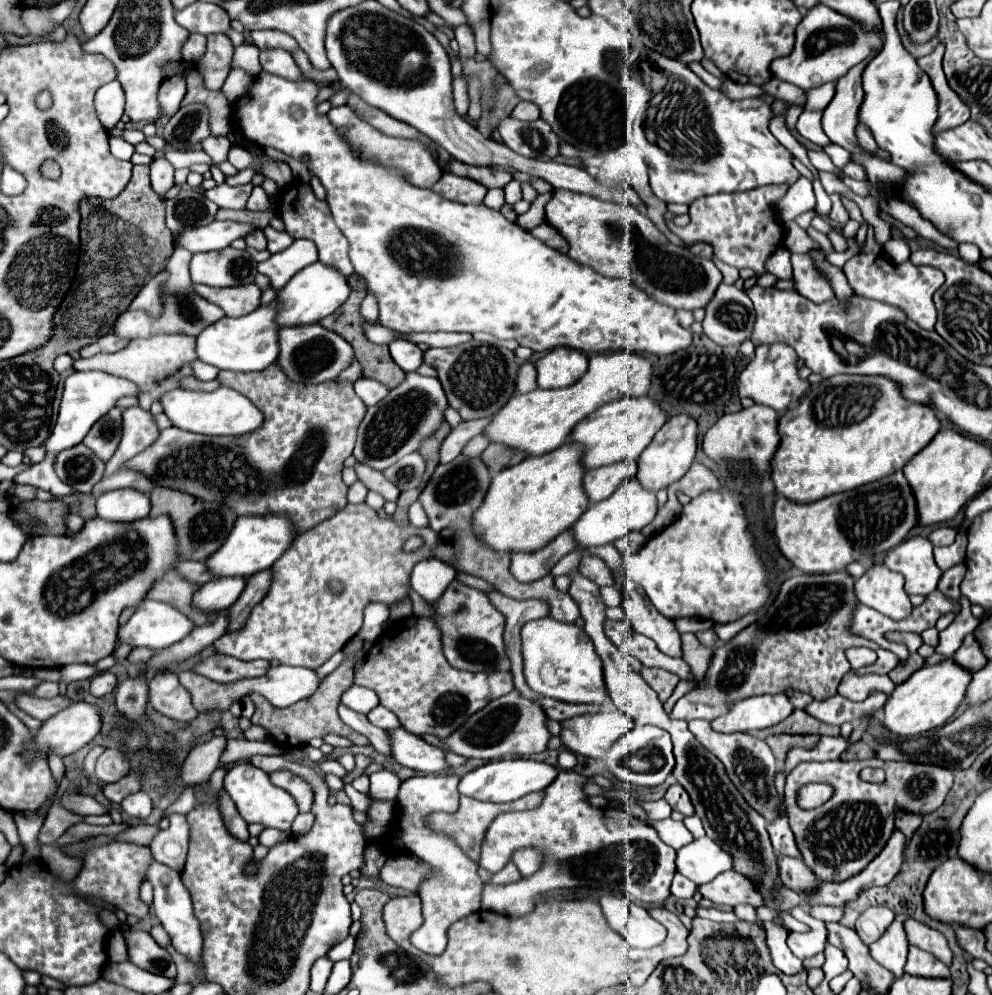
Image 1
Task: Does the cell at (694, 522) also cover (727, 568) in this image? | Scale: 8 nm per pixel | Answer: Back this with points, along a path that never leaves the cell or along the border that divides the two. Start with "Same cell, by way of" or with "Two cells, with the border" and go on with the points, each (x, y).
Same cell, by way of (729, 564)

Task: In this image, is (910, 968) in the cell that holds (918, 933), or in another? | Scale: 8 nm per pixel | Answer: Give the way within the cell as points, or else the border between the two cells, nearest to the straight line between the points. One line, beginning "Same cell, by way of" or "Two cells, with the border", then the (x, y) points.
Two cells, with the border (910, 946), (930, 952), (943, 962), (945, 966), (949, 967)

